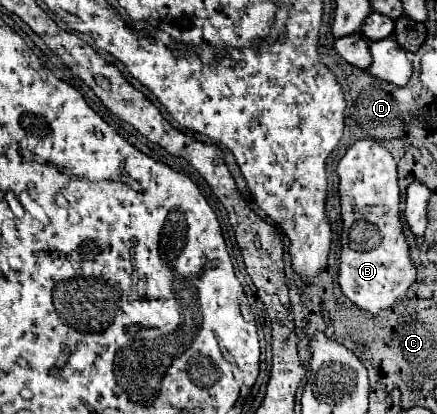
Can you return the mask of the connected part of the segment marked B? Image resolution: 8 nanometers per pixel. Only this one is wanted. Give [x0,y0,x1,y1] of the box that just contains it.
[340,139,418,315]

